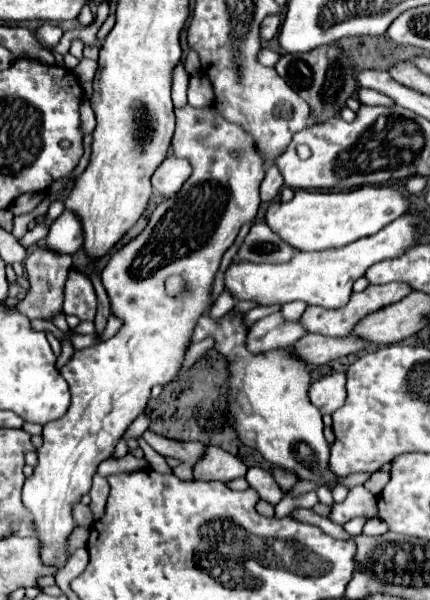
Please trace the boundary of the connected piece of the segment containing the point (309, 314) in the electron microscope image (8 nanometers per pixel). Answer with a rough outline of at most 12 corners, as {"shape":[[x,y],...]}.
{"shape":[[390,282],[352,294],[336,310],[308,306],[300,322],[308,332],[348,336],[368,314],[412,292]]}

